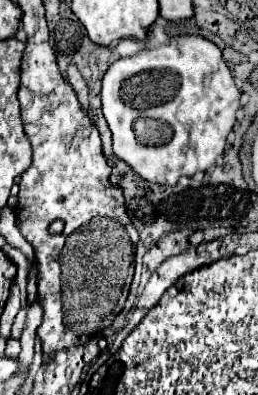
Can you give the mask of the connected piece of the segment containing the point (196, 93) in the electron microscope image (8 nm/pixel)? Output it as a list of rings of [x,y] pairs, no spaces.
[[[179,36],[137,56],[121,58],[103,76],[101,102],[103,116],[113,132],[113,152],[127,162],[143,180],[175,186],[181,176],[205,172],[223,154],[227,134],[237,122],[241,92],[233,82],[231,70],[221,58],[221,50],[201,36]]]

